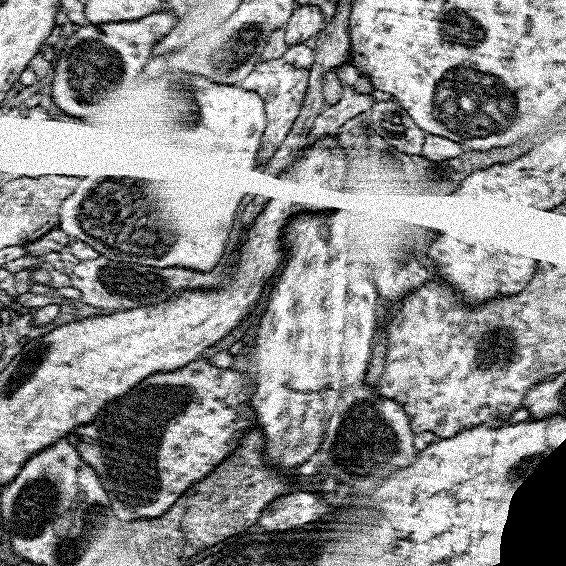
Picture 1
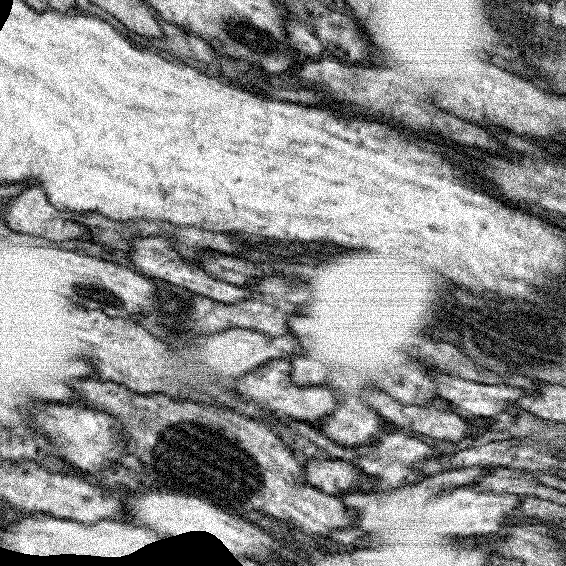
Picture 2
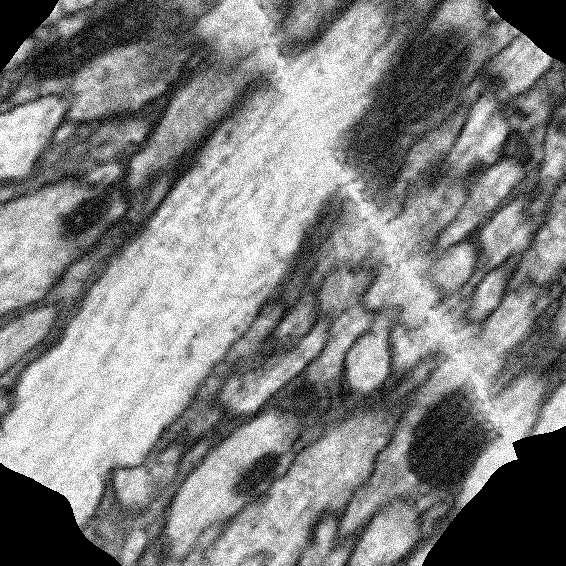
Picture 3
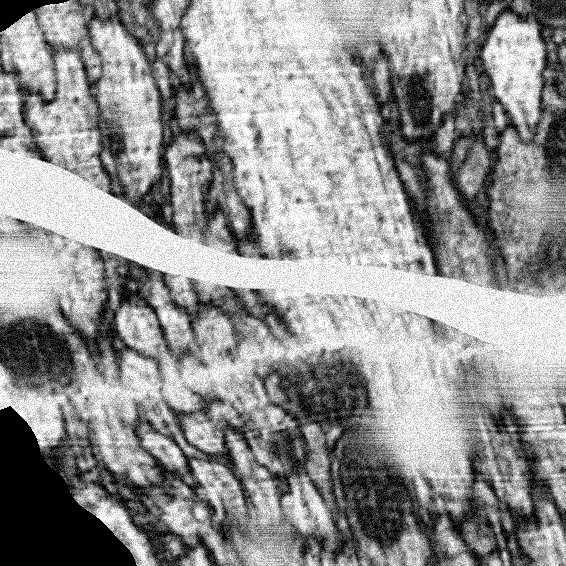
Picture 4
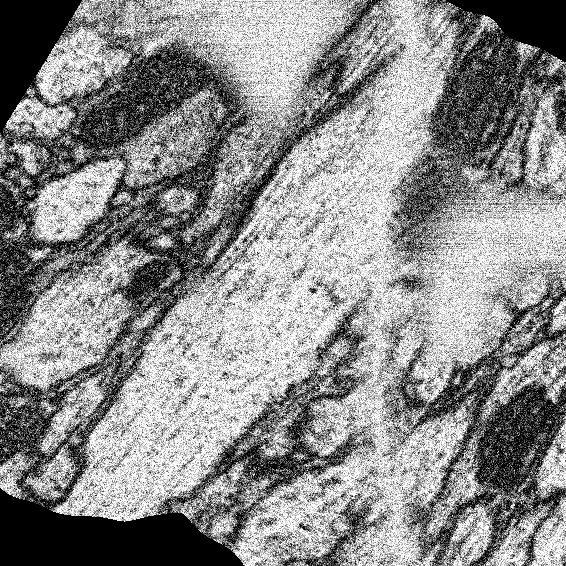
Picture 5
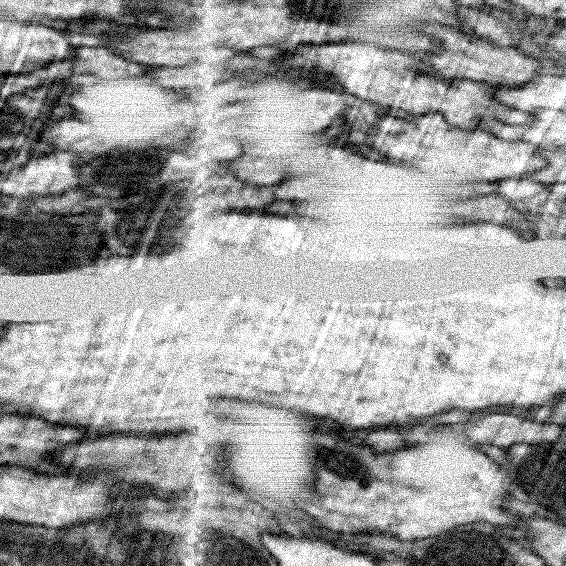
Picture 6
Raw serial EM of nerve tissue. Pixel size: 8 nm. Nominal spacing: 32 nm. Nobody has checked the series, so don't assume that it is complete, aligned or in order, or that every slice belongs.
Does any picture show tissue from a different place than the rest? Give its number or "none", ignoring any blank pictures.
1

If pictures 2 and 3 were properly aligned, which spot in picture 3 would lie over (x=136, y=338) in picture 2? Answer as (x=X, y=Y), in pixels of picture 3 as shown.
(x=318, y=458)

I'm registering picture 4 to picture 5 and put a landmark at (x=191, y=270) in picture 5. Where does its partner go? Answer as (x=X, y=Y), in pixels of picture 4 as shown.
(x=404, y=151)

